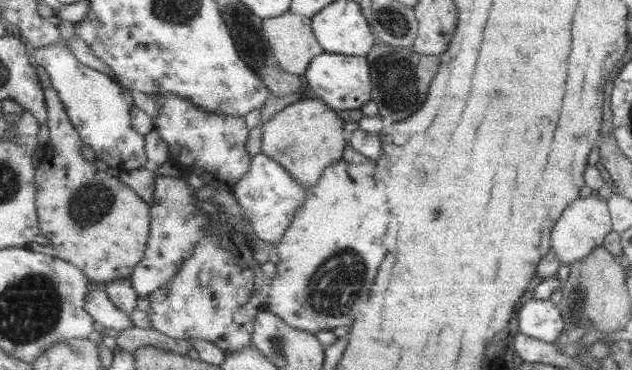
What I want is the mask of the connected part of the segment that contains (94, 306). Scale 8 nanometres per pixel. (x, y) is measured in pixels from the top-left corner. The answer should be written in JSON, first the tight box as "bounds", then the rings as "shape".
{"bounds":[87,287,133,332],"shape":[[[92,287],[87,297],[87,310],[94,316],[97,325],[123,332],[133,328],[133,323],[126,311],[115,303],[107,291]]]}

